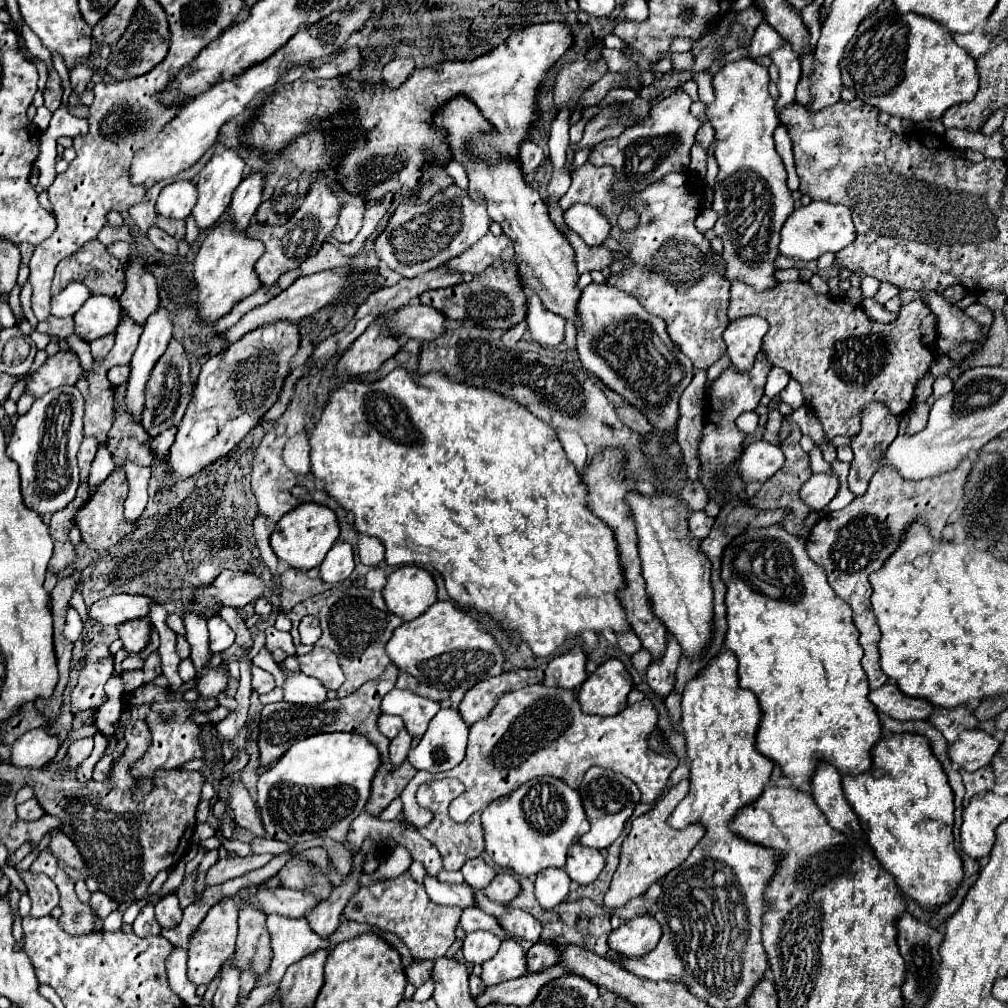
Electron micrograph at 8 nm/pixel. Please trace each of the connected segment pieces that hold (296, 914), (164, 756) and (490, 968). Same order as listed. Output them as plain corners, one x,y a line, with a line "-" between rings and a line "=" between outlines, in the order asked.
258,888
258,900
262,904
262,910
266,910
266,914
276,912
286,918
304,918
306,912
310,912
320,904
320,900
310,892
304,894
284,888
276,888
276,890
=
140,686
136,688
130,696
126,696
126,708
124,710
130,710
138,704
144,704
144,702
152,702
152,710
146,718
146,724
152,732
152,744
146,752
146,756
134,764
134,770
136,770
136,776
148,776
152,778
154,770
158,768
180,768
184,762
188,760
194,760
194,758
202,758
202,748
200,748
200,742
198,742
198,724
190,722
188,720
188,706
184,704
183,696
177,696
177,698
169,698
169,688
162,688
161,686
=
506,938
498,950
498,954
482,964
482,980
486,986
494,986
506,980
520,978
526,974
526,954
522,960
524,950
520,948
518,940

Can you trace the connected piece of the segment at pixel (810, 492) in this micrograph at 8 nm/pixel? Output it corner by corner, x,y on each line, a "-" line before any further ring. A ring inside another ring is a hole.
820,472
820,474
812,474
812,478
808,482
804,482
804,486
800,488
800,498
812,508
812,510
822,510
838,492
840,488
840,480
838,474
834,472

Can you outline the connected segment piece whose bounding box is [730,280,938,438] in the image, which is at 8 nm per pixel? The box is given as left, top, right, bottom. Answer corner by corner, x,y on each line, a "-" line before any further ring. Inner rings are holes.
732,280
730,320
744,316
760,316
769,323
769,330
762,340
762,352
774,366
783,368
802,384
806,406
812,408
828,438
856,436
860,432
862,412
870,402
882,402
890,414
904,414
910,408
918,380
928,374
936,356
938,322
920,300
908,302
908,312
902,310
894,322
882,324
868,318
860,306
852,306
846,298
832,300
828,294
814,292
812,286
802,280
782,282
762,292
752,290
752,286
740,280

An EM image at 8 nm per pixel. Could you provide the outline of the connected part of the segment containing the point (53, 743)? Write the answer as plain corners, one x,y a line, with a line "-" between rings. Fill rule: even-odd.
44,728
28,730
12,744
12,764
26,768
42,768
48,764
60,748
60,738
48,734

